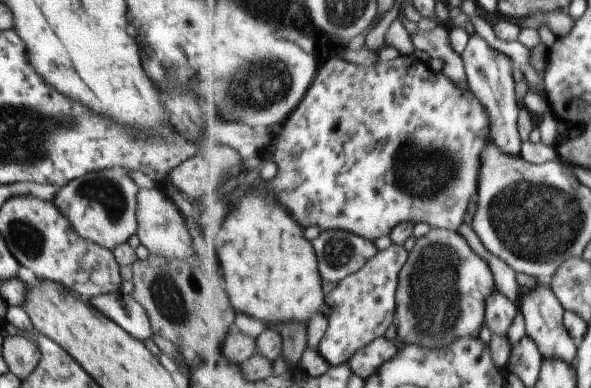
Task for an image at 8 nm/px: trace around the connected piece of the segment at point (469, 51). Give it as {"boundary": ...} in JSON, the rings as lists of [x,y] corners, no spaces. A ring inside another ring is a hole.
{"boundary":[[[472,34],[467,46],[460,54],[463,58],[467,84],[470,90],[486,109],[490,121],[490,138],[508,154],[521,157],[522,145],[519,131],[519,112],[521,104],[516,100],[516,84],[514,83],[514,61],[504,52],[496,50],[487,40],[480,35]]]}

